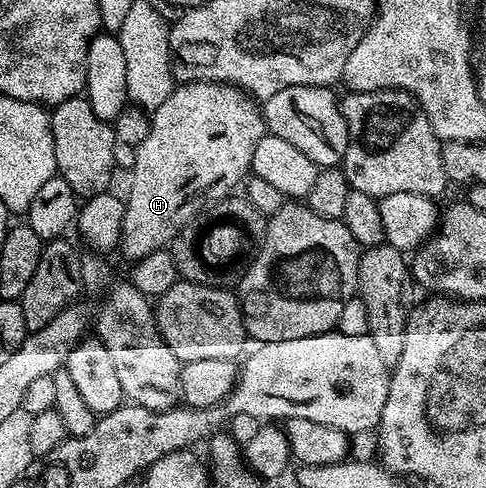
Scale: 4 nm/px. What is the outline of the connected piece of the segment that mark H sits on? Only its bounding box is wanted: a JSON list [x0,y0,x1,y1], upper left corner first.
[119,83,267,261]

